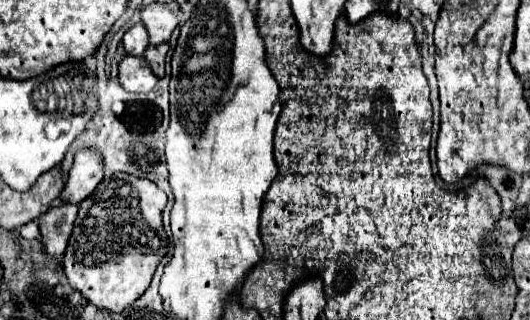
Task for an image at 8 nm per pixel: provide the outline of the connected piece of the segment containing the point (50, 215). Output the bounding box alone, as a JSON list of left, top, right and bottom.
[40,203,78,259]

